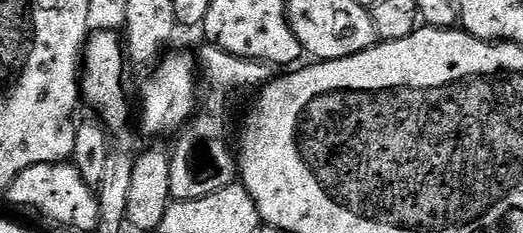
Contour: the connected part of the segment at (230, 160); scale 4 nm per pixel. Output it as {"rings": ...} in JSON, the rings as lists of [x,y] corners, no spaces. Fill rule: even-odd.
{"rings":[[[208,42],[202,43],[199,55],[199,72],[203,84],[209,89],[203,92],[203,108],[185,125],[176,137],[177,149],[171,155],[171,194],[174,201],[207,198],[207,194],[215,194],[227,186],[231,186],[239,176],[239,156],[229,145],[229,120],[225,117],[225,107],[229,104],[229,96],[241,92],[244,88],[260,89],[274,79],[275,72],[262,60],[239,58],[227,50]]]}

